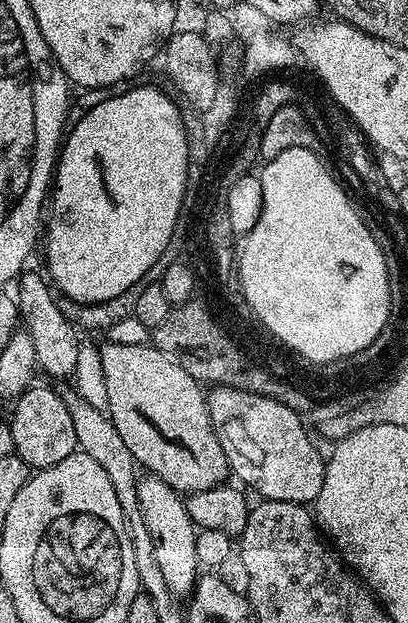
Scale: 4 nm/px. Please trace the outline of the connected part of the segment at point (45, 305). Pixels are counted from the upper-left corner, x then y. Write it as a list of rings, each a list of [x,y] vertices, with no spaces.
[[[23,271],[17,277],[16,299],[21,325],[32,338],[32,346],[36,350],[36,365],[41,371],[43,368],[54,380],[62,380],[65,376],[66,379],[73,377],[76,370],[76,358],[79,357],[79,333],[60,314],[55,289],[48,283],[47,277],[41,271],[40,273],[30,271]]]

